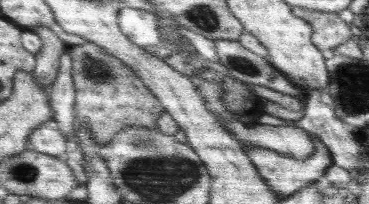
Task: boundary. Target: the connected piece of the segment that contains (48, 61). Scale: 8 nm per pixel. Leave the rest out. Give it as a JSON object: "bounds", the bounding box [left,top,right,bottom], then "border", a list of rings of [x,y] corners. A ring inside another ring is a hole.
{"bounds":[32,25,67,89],"border":[[[45,25],[35,26],[32,29],[42,41],[41,49],[35,54],[35,67],[32,69],[32,74],[35,81],[46,89],[58,74],[60,57],[67,45]]]}

